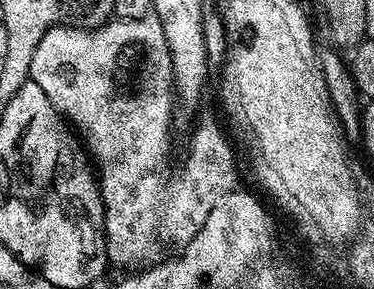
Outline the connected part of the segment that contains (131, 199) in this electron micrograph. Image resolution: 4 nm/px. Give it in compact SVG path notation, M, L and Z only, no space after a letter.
M156 16L107 20L92 30L54 26L32 52L29 81L40 84L40 92L52 100L52 108L78 129L77 137L96 167L104 208L106 260L111 267L126 270L122 272L133 271L133 266L149 268L181 251L204 228L204 220L216 208L216 200L239 185L235 148L226 134L220 136L210 124L193 127L186 170L179 172L171 194L169 184L162 179L162 165L170 154L170 117L176 107L176 91L168 40L164 40L164 28Z

